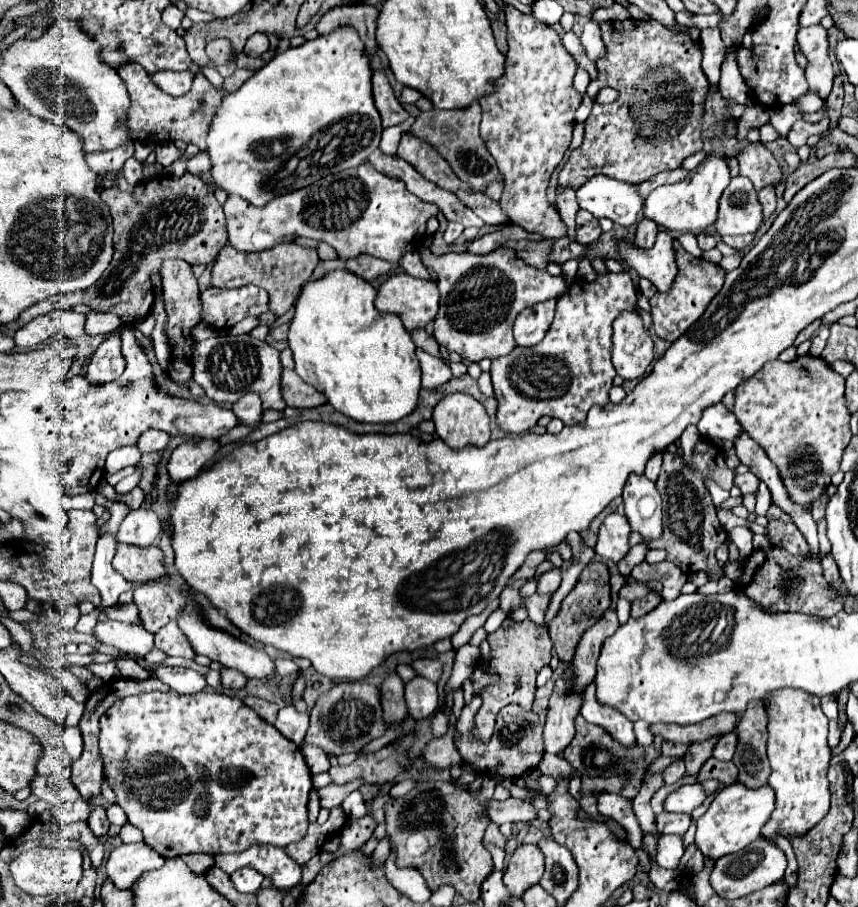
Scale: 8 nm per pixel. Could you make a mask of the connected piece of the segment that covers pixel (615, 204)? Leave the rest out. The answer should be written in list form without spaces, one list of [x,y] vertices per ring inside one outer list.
[[[594,176],[582,188],[576,190],[578,204],[596,218],[610,218],[620,226],[632,226],[638,222],[644,198],[638,194],[638,186],[620,182],[608,176]]]

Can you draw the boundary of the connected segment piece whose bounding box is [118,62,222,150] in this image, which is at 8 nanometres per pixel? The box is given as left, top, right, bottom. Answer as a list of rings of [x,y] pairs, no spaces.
[[[124,64],[118,68],[120,78],[126,84],[130,94],[130,108],[128,108],[128,132],[134,142],[160,142],[160,140],[184,140],[188,144],[196,144],[200,150],[206,150],[206,136],[212,124],[212,118],[220,106],[222,90],[214,88],[202,74],[194,76],[192,88],[188,94],[178,98],[168,96],[160,88],[154,86],[150,76],[140,64]]]

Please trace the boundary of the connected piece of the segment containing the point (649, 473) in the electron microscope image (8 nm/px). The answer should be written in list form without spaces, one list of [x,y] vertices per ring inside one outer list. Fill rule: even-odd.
[[[654,454],[652,460],[646,464],[644,476],[646,476],[648,480],[656,482],[656,478],[658,478],[658,474],[660,474],[660,466],[662,466],[662,454]]]

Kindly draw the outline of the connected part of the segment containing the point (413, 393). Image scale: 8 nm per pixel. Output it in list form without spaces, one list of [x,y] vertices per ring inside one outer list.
[[[334,270],[322,280],[308,282],[296,304],[296,314],[290,324],[288,344],[294,352],[298,376],[320,390],[328,402],[348,418],[366,424],[398,422],[416,410],[420,396],[420,362],[416,358],[416,346],[404,330],[402,320],[396,314],[382,314],[374,308],[376,288],[366,280],[346,270]]]

